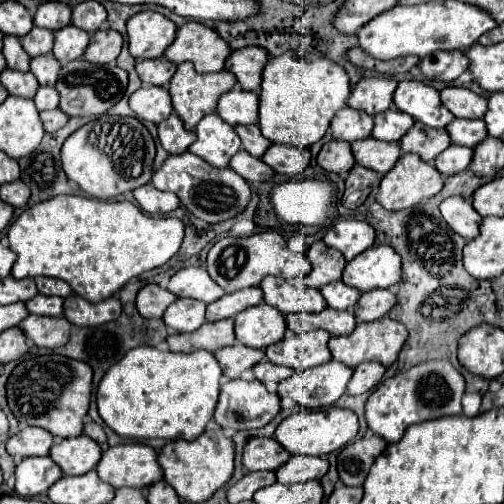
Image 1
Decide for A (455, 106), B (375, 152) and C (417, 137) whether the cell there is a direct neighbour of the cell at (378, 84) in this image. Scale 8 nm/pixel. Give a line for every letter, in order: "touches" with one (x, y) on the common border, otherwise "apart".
A: apart
B: apart
C: apart

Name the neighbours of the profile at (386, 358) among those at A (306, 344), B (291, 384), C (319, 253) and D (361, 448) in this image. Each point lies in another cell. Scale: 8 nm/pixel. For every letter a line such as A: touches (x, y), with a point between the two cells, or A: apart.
A: touches (329, 347)
B: touches (342, 362)
C: apart
D: apart

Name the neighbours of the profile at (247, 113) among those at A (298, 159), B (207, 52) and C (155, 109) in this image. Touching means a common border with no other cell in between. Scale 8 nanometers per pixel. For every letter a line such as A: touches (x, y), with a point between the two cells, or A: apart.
A: apart
B: apart
C: apart

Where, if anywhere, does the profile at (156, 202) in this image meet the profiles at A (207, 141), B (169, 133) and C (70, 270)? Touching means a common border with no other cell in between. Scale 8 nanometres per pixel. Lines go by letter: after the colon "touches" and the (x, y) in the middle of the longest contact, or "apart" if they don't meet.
A: apart
B: apart
C: touches (155, 214)

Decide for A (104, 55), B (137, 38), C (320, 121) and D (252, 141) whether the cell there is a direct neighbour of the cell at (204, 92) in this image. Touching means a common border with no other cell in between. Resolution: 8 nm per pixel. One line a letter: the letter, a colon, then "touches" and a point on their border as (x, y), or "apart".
A: apart
B: apart
C: apart
D: apart

